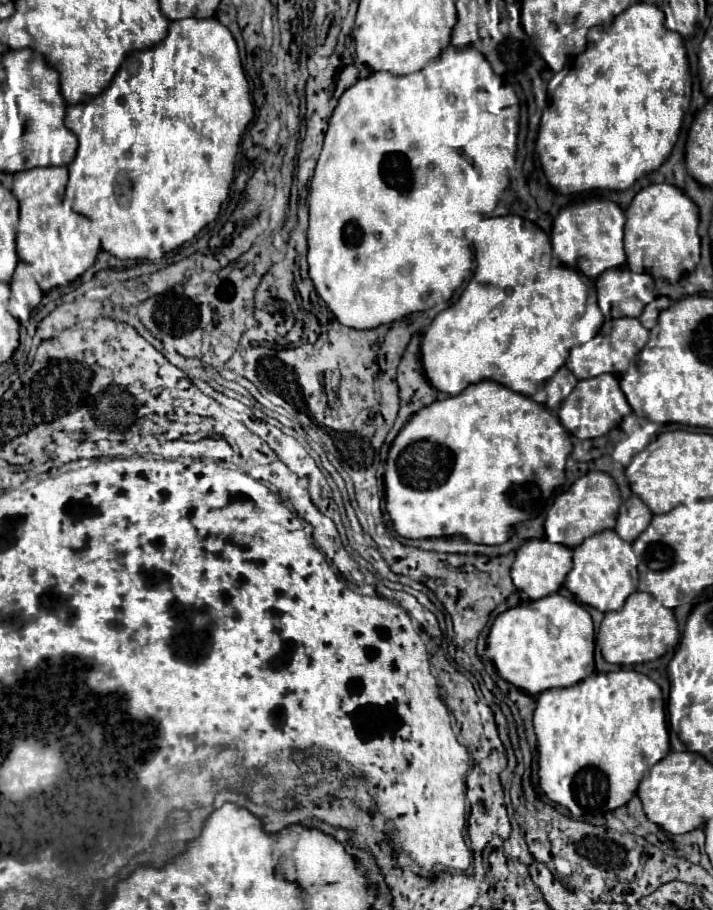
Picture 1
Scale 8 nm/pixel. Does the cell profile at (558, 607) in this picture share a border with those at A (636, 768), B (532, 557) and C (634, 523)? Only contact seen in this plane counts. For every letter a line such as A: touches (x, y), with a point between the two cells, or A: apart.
A: touches (567, 686)
B: touches (540, 597)
C: apart

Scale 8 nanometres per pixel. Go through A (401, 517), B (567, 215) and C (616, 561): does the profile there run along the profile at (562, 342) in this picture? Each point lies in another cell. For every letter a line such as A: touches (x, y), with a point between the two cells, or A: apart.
A: touches (493, 381)
B: touches (565, 264)
C: apart

